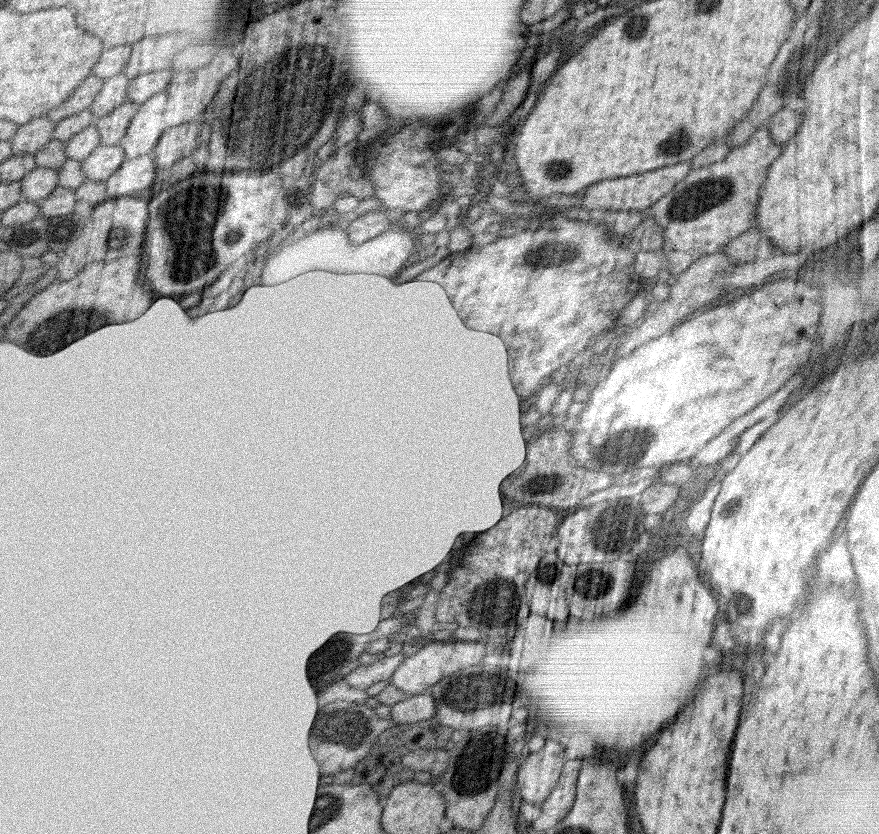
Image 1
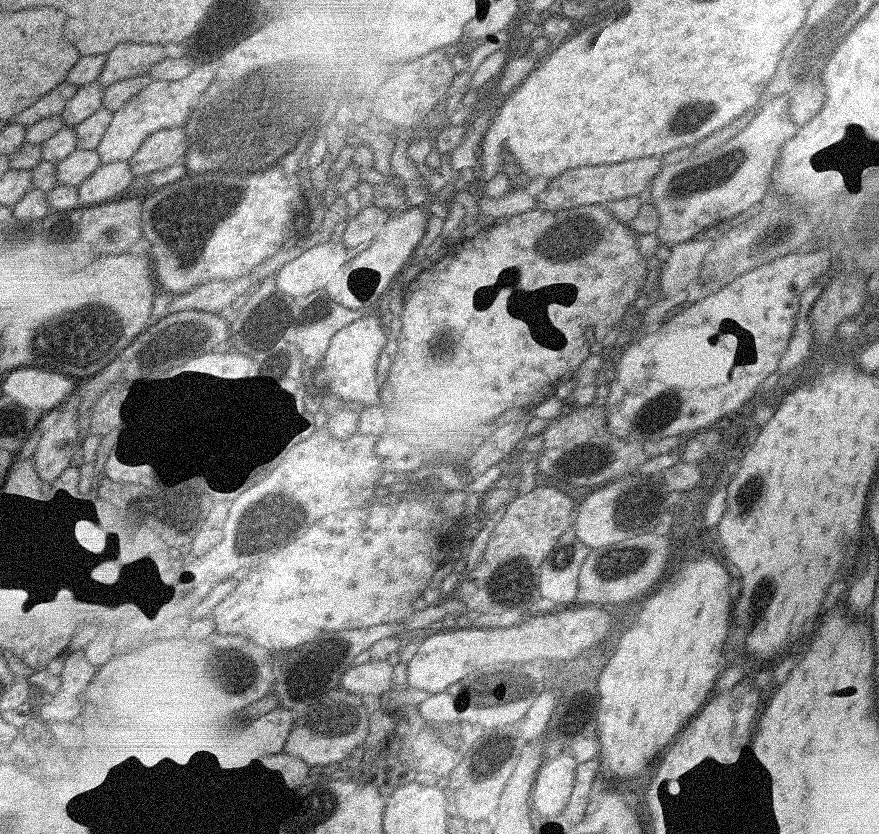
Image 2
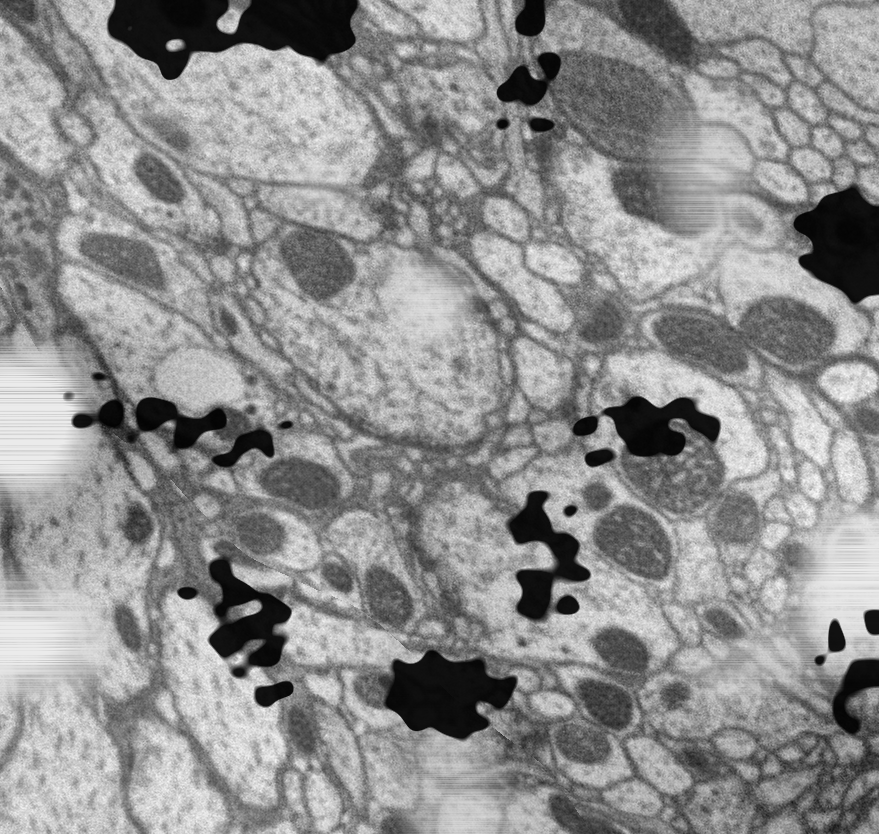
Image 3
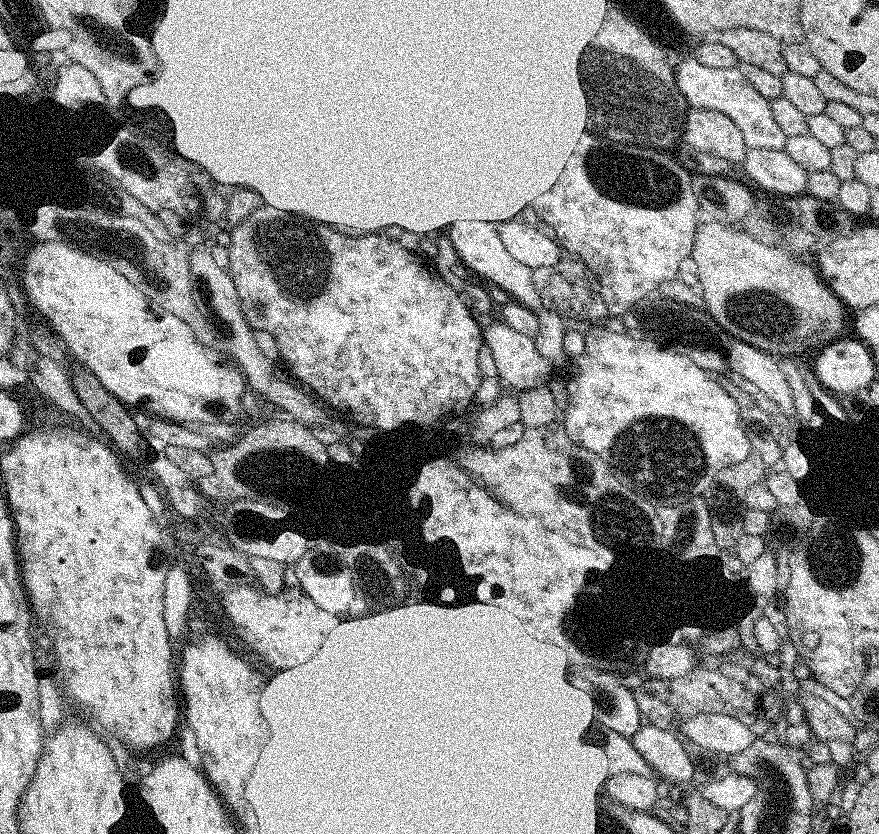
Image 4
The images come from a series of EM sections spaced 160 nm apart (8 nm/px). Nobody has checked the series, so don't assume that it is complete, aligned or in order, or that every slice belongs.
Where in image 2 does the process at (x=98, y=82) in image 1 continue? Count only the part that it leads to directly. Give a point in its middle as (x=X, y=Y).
(x=54, y=104)

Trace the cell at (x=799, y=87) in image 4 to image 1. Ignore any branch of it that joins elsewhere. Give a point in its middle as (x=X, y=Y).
(x=116, y=92)

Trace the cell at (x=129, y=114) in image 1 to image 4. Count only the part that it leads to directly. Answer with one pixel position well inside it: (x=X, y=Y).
(x=791, y=122)

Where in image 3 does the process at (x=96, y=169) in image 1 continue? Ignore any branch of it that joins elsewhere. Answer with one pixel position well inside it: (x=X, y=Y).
(x=814, y=167)

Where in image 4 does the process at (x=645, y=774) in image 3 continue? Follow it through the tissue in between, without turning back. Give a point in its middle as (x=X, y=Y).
(x=660, y=750)

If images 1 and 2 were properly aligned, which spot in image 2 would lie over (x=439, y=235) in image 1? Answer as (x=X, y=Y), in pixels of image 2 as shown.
(x=444, y=225)

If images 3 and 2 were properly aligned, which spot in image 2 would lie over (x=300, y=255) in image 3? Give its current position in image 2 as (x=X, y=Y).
(x=601, y=232)

